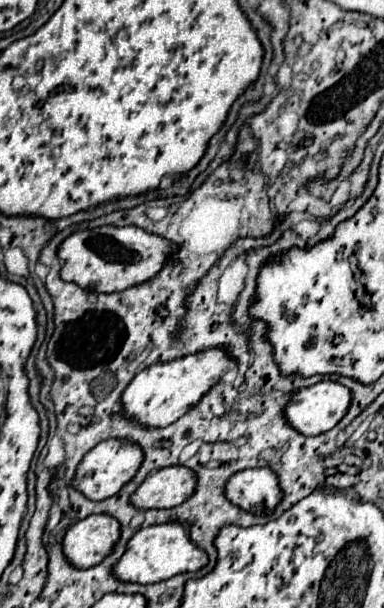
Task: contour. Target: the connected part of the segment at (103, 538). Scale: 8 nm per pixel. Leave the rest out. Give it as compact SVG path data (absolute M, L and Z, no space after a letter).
M89 515L87 519L81 519L79 523L73 523L65 537L63 537L63 555L65 559L77 567L77 569L89 569L103 561L105 555L109 555L119 539L119 523L109 515Z

